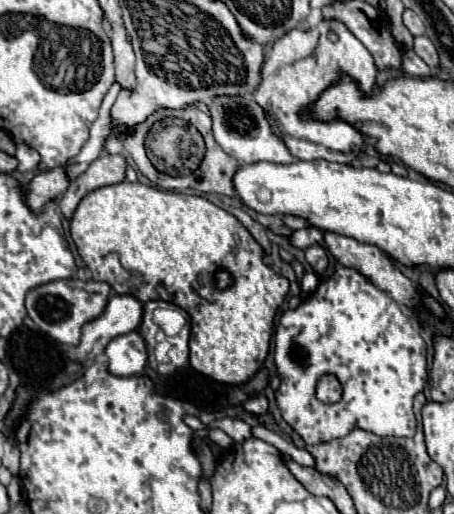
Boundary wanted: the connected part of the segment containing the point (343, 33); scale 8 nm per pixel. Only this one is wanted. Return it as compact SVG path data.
M323 20L315 28L295 28L279 38L269 50L263 66L263 80L255 92L255 102L267 112L273 134L277 134L289 152L299 160L337 160L353 150L353 144L363 138L347 122L321 124L303 120L301 110L319 98L321 90L331 86L343 74L351 76L365 94L373 92L377 66L369 50L357 40L357 36L339 20Z

